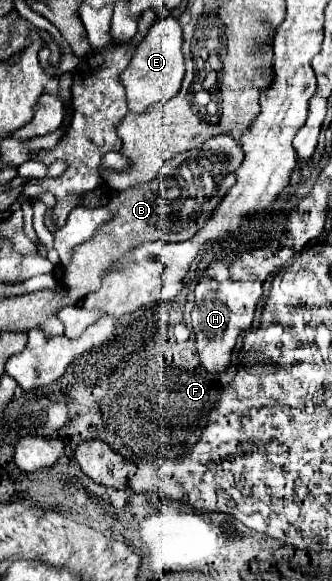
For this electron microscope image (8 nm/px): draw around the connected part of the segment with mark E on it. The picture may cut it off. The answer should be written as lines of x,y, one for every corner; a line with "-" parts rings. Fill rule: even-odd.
165,17
165,19
157,19
151,25
147,37
135,49
127,69
119,75
119,81
123,83
127,93
127,107
131,113
145,113
149,111
151,105
167,103
179,93
185,75
181,45
183,45
183,33
177,19

